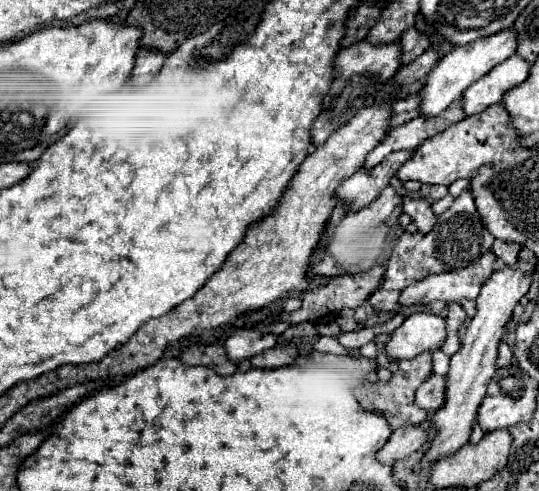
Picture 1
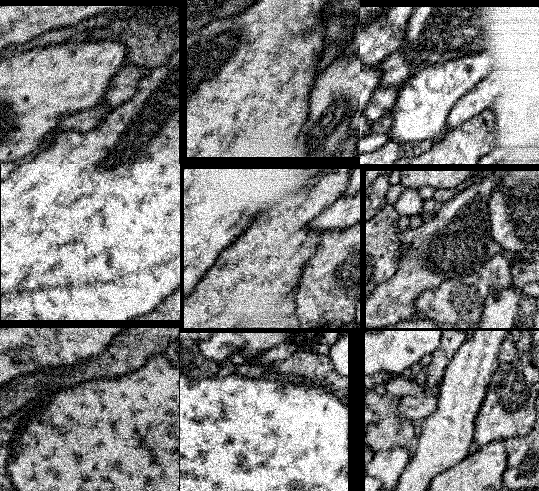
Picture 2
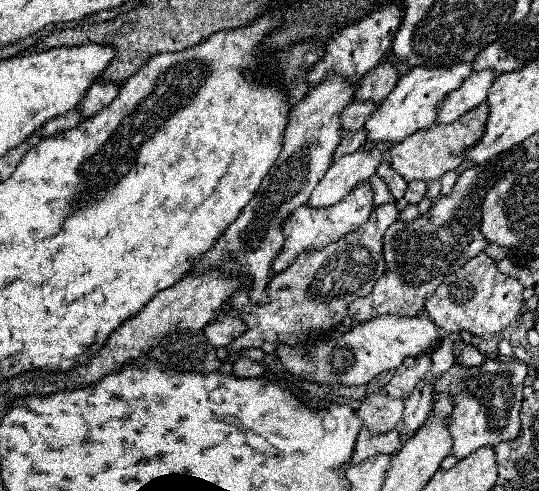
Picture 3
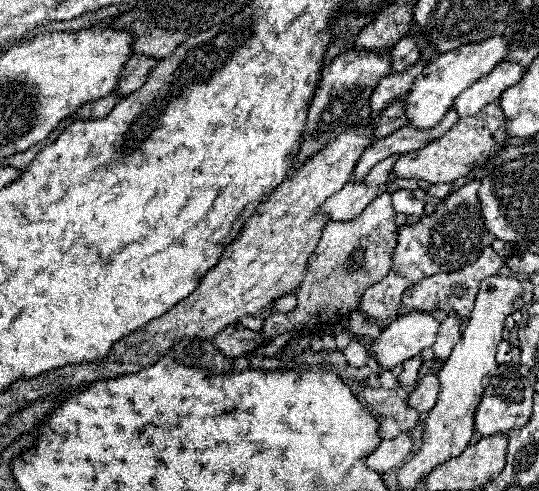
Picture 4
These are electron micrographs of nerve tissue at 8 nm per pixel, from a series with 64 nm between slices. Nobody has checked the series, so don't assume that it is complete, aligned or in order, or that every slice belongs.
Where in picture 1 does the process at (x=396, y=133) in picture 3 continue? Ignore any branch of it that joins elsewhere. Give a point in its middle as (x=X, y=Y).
(x=462, y=66)

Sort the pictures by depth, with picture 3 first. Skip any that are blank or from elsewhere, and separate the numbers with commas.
3, 2, 4, 1

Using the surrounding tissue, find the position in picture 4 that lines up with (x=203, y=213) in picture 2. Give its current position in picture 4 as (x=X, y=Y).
(x=200, y=209)

